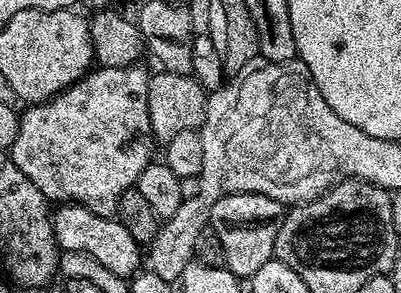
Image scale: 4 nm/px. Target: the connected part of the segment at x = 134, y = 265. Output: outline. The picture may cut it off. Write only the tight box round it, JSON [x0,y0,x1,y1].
[54,202,142,277]

